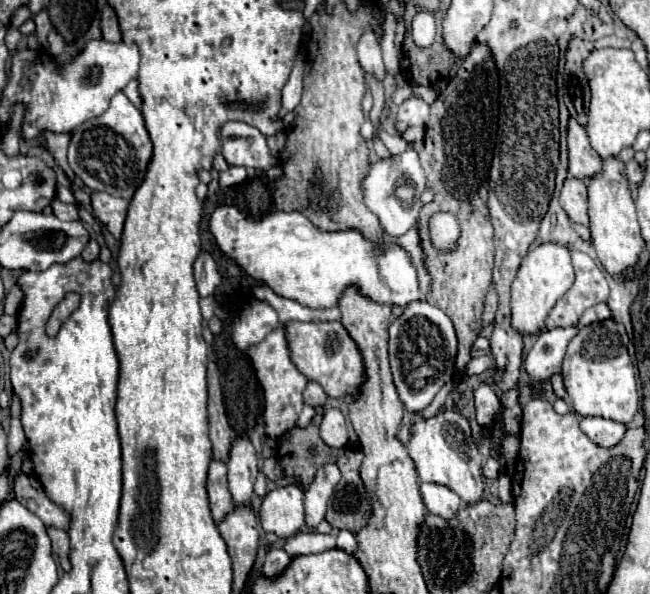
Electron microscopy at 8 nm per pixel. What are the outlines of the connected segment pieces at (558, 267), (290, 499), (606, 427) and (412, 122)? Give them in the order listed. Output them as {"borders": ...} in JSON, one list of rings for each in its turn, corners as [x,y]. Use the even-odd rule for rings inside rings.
{"borders":[[[[542,242],[532,246],[524,256],[512,284],[512,326],[522,334],[536,334],[544,330],[544,318],[554,308],[554,302],[572,286],[574,270],[570,248],[558,242]]],[[[296,486],[274,488],[266,494],[260,508],[264,532],[274,532],[278,538],[290,538],[304,526],[304,492]]],[[[582,418],[580,428],[594,444],[602,448],[618,446],[628,430],[624,424],[614,420],[604,420],[604,418]]],[[[410,98],[406,100],[398,112],[396,112],[396,122],[394,122],[394,130],[402,136],[408,126],[418,126],[418,124],[426,124],[430,106],[418,98]]]]}

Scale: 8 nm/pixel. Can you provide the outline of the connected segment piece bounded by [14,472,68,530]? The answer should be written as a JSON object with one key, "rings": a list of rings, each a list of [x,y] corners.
{"rings":[[[18,472],[14,478],[14,498],[24,504],[32,514],[36,514],[46,526],[68,530],[68,516],[58,508],[44,492],[30,486],[29,476]]]}

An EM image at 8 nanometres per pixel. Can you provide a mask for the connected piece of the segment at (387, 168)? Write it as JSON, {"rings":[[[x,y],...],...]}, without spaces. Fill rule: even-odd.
{"rings":[[[410,148],[408,152],[400,156],[392,156],[390,160],[376,160],[370,166],[368,176],[362,182],[364,190],[364,202],[366,206],[380,218],[384,230],[398,238],[406,234],[418,220],[418,212],[422,208],[420,196],[424,192],[424,170],[418,160],[418,152]]]}

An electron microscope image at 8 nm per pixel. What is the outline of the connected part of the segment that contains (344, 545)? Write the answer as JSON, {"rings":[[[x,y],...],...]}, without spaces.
{"rings":[[[340,530],[338,532],[338,548],[344,550],[344,552],[348,552],[348,554],[352,554],[356,550],[356,538],[354,538],[354,534],[348,532],[348,530]]]}

